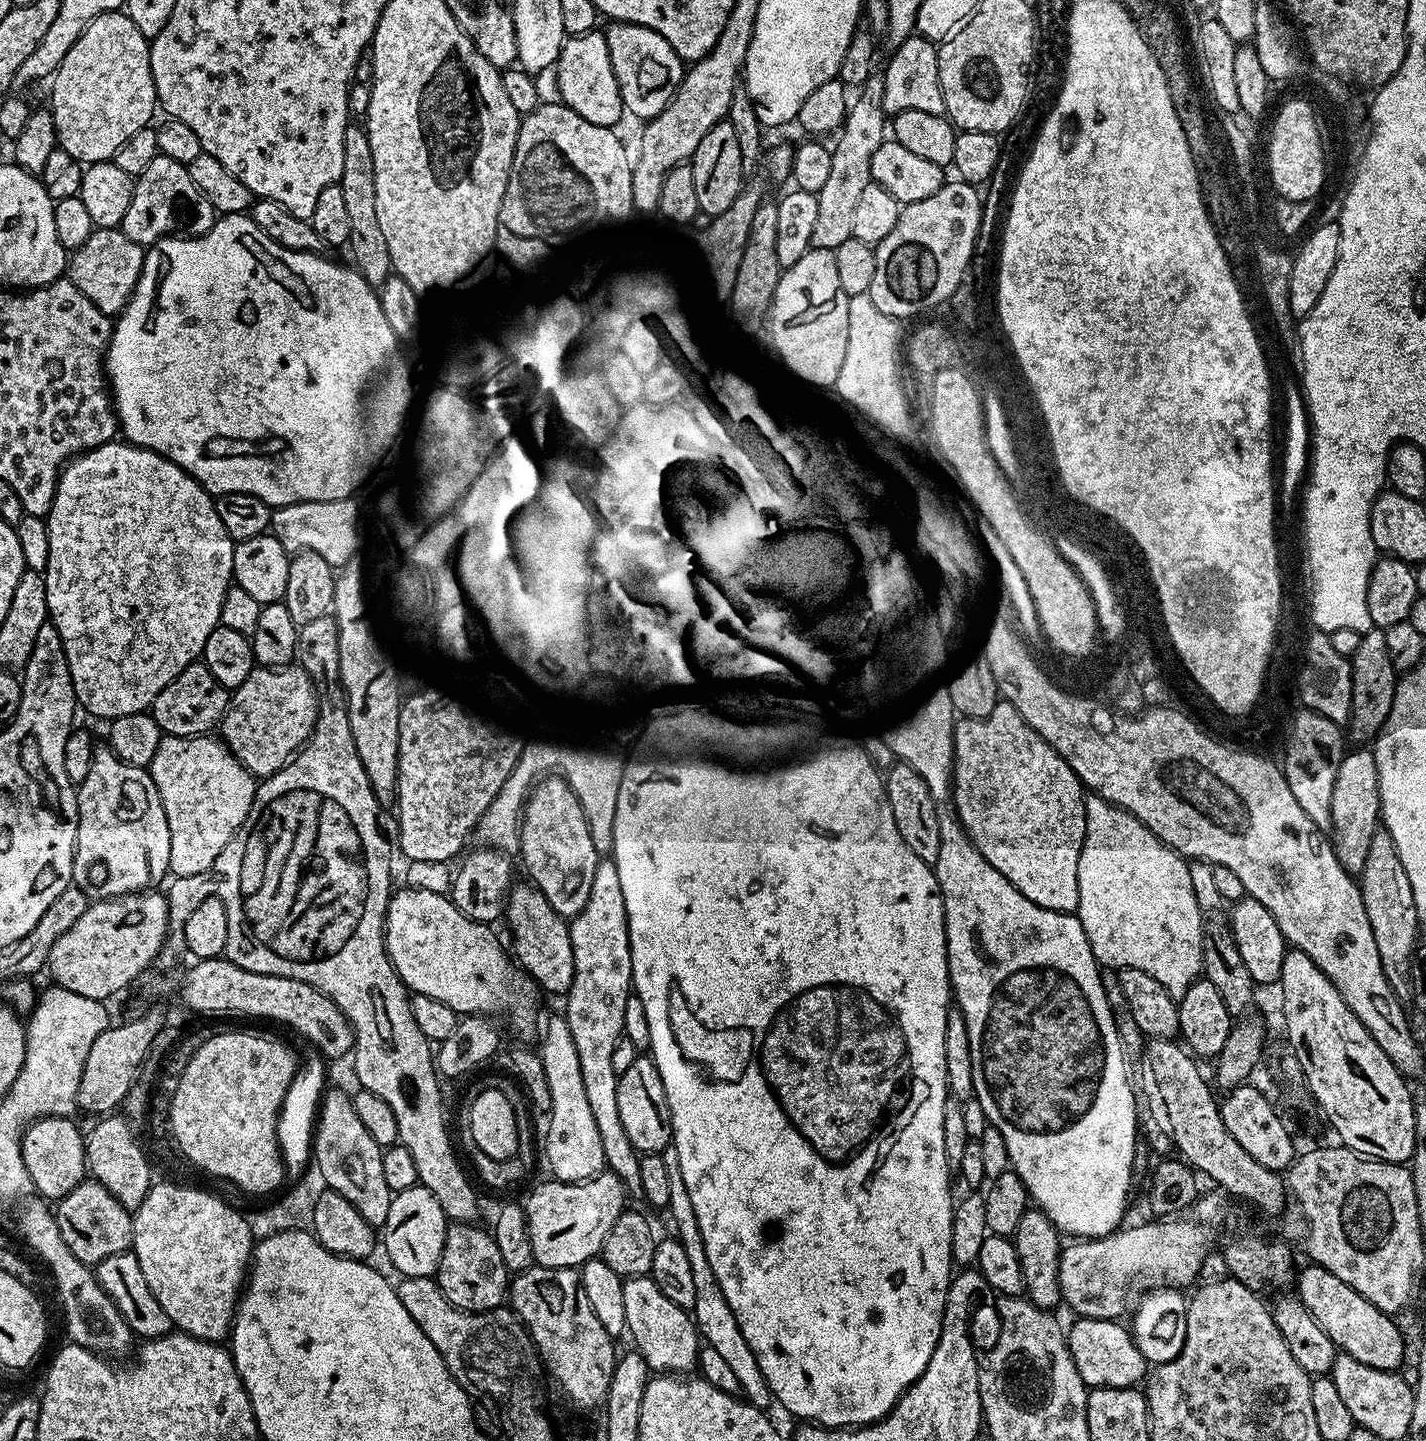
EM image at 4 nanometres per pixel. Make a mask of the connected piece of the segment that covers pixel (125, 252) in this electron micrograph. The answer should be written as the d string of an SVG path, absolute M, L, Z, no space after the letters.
M96 228L84 244L71 253L66 276L74 286L78 286L78 290L82 290L82 294L86 294L86 298L90 298L90 302L94 302L94 306L98 306L98 310L112 318L123 312L124 305L132 296L144 265L144 254L145 249L130 242L119 228Z

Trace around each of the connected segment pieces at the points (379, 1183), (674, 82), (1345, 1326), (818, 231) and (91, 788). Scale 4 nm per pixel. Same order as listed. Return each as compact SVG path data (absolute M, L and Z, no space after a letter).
M327 1089L318 1109L314 1135L314 1164L320 1167L320 1176L331 1191L342 1194L362 1214L362 1218L373 1226L382 1226L386 1214L390 1214L390 1202L393 1192L386 1186L386 1177L382 1174L381 1145L370 1138L366 1126L359 1121L353 1108L351 1095L340 1090Z
M612 22L608 26L608 53L624 107L629 113L633 112L641 122L649 121L668 105L680 87L686 73L685 65L670 42L662 38L662 34L646 26L625 22Z
M1313 1263L1307 1267L1298 1272L1298 1298L1306 1305L1318 1326L1322 1326L1322 1330L1326 1330L1329 1338L1336 1343L1337 1349L1343 1355L1358 1358L1358 1362L1374 1370L1396 1372L1404 1360L1404 1336L1399 1326L1392 1321L1395 1319L1389 1313L1378 1310L1378 1306L1366 1302L1358 1290L1346 1286L1346 1282L1330 1274L1330 1270Z
M864 94L853 99L839 133L841 136L833 145L829 177L816 196L819 210L811 234L811 247L834 250L842 242L852 239L859 197L866 186L872 183L872 156L874 150L886 139L886 122L876 116L872 117L872 94Z
M107 746L97 747L92 754L90 774L76 788L76 805L78 806L78 826L76 827L76 845L72 855L72 884L79 888L89 901L115 900L119 896L131 896L143 892L149 887L152 876L160 876L169 871L170 862L170 826L166 822L166 810L162 810L162 800L158 798L158 790L152 781L152 774L148 768L135 768L122 762Z

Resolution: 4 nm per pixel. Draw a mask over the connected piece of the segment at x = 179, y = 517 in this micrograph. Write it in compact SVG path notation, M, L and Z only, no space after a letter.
M109 442L98 446L97 448L89 448L83 454L75 457L61 471L60 479L56 481L56 493L52 499L52 509L49 510L46 517L46 527L48 530L48 541L50 542L50 550L48 551L48 564L42 573L44 577L44 585L46 586L46 602L48 603L48 615L50 623L58 630L58 634L62 638L62 646L66 650L66 658L70 666L70 678L74 686L74 694L76 695L77 705L81 709L84 708L92 716L101 716L104 722L111 722L122 718L126 714L134 714L151 709L154 698L158 698L160 691L167 686L175 676L182 674L182 670L186 670L186 666L197 663L198 657L203 653L206 644L206 638L210 638L210 634L220 624L220 610L224 595L228 592L232 579L232 549L234 542L226 534L226 530L222 526L221 519L218 518L218 510L216 509L216 501L206 491L193 476L187 472L183 472L177 464L170 462L165 456L159 456L157 452L152 452L148 448L138 448L134 444L127 442Z

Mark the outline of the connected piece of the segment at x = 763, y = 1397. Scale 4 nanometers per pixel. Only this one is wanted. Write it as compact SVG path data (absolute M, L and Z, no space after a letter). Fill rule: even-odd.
M669 1146L664 1149L664 1161L666 1162L666 1171L670 1178L670 1202L667 1211L672 1212L672 1220L676 1223L675 1235L686 1250L686 1258L690 1258L690 1270L694 1270L694 1306L690 1309L691 1315L696 1321L697 1329L718 1354L722 1354L723 1360L734 1370L734 1374L740 1383L740 1392L746 1397L747 1403L756 1405L757 1408L767 1409L770 1393L768 1384L764 1380L762 1370L746 1342L742 1338L742 1330L722 1294L722 1286L718 1286L718 1278L714 1278L714 1270L710 1270L710 1262L706 1258L706 1250L702 1242L702 1234L698 1230L698 1218L694 1218L694 1206L690 1206L690 1194L686 1190L686 1182L682 1182L682 1166L678 1166L678 1150L675 1146Z

